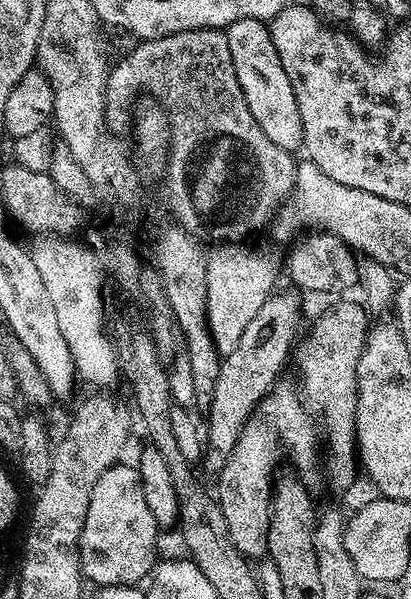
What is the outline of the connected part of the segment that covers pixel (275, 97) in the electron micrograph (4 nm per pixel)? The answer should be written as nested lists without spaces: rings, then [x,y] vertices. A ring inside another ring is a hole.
[[[242,18],[226,31],[230,58],[234,58],[234,74],[238,74],[238,86],[242,86],[242,94],[246,98],[246,106],[250,106],[250,114],[254,114],[254,122],[262,126],[262,134],[266,134],[274,146],[282,146],[282,150],[295,153],[304,142],[302,116],[298,114],[294,86],[290,86],[290,78],[286,78],[286,70],[282,70],[278,50],[274,50],[271,27],[262,20]]]

